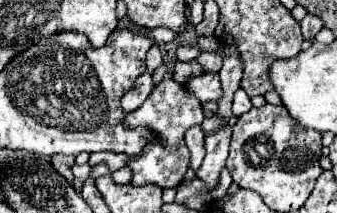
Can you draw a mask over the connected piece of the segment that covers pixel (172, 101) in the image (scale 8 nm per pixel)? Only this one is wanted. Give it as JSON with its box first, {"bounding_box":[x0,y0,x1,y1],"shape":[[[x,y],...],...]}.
{"bounding_box":[125,78,204,188],"shape":[[[163,78],[155,86],[153,94],[143,102],[143,106],[137,108],[135,112],[129,112],[125,118],[125,124],[129,128],[149,126],[157,136],[161,134],[161,140],[163,140],[163,142],[145,146],[143,154],[131,158],[131,162],[127,164],[129,168],[133,168],[131,184],[135,186],[159,184],[161,188],[175,188],[181,182],[181,178],[185,178],[189,168],[189,156],[191,156],[189,148],[183,142],[183,134],[189,130],[189,126],[202,124],[204,118],[201,102],[197,98],[189,98],[189,94],[185,94],[185,90],[173,78]]]}

